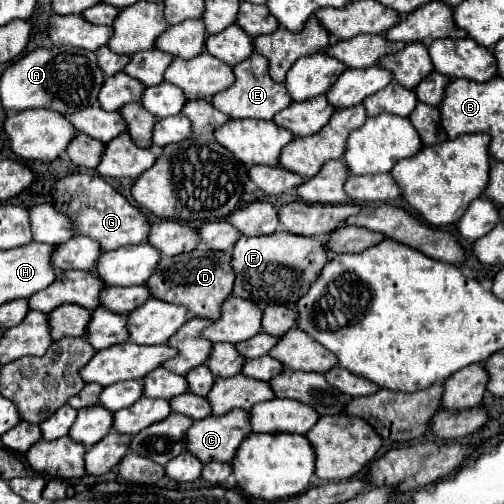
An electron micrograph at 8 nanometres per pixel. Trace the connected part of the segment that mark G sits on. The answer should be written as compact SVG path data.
M65 175L51 187L53 207L65 213L73 221L75 235L87 235L101 245L101 251L115 251L125 245L139 245L147 241L149 223L137 207L133 207L123 195L119 195L103 177L97 175Z

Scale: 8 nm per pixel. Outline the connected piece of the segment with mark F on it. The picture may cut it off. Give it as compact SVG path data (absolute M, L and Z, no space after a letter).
M287 231L259 237L239 237L231 255L231 267L237 279L235 295L263 307L275 303L293 307L295 299L307 291L311 279L319 275L319 267L323 267L327 259L325 243L315 237L299 237Z

